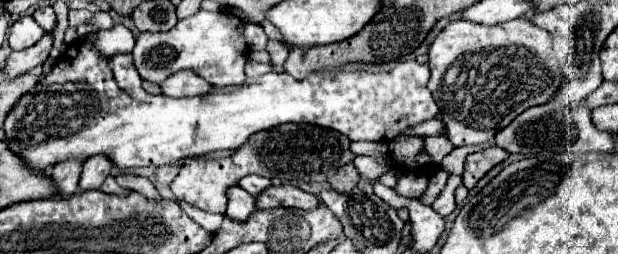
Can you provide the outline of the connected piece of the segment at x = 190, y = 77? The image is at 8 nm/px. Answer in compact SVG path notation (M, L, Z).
M183 70L183 72L177 72L175 76L171 74L171 78L161 84L161 88L163 88L163 94L167 94L167 96L183 98L183 96L207 94L213 86L207 84L201 76L193 74L191 70Z

